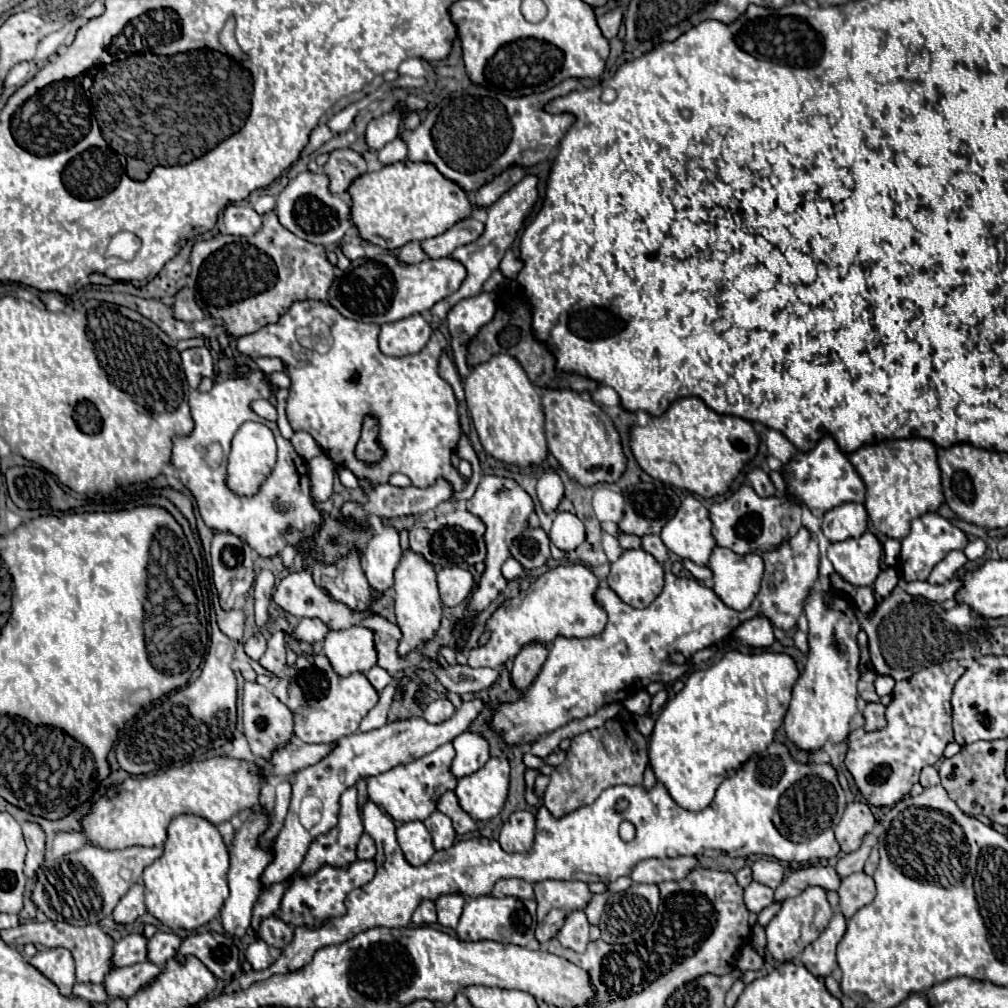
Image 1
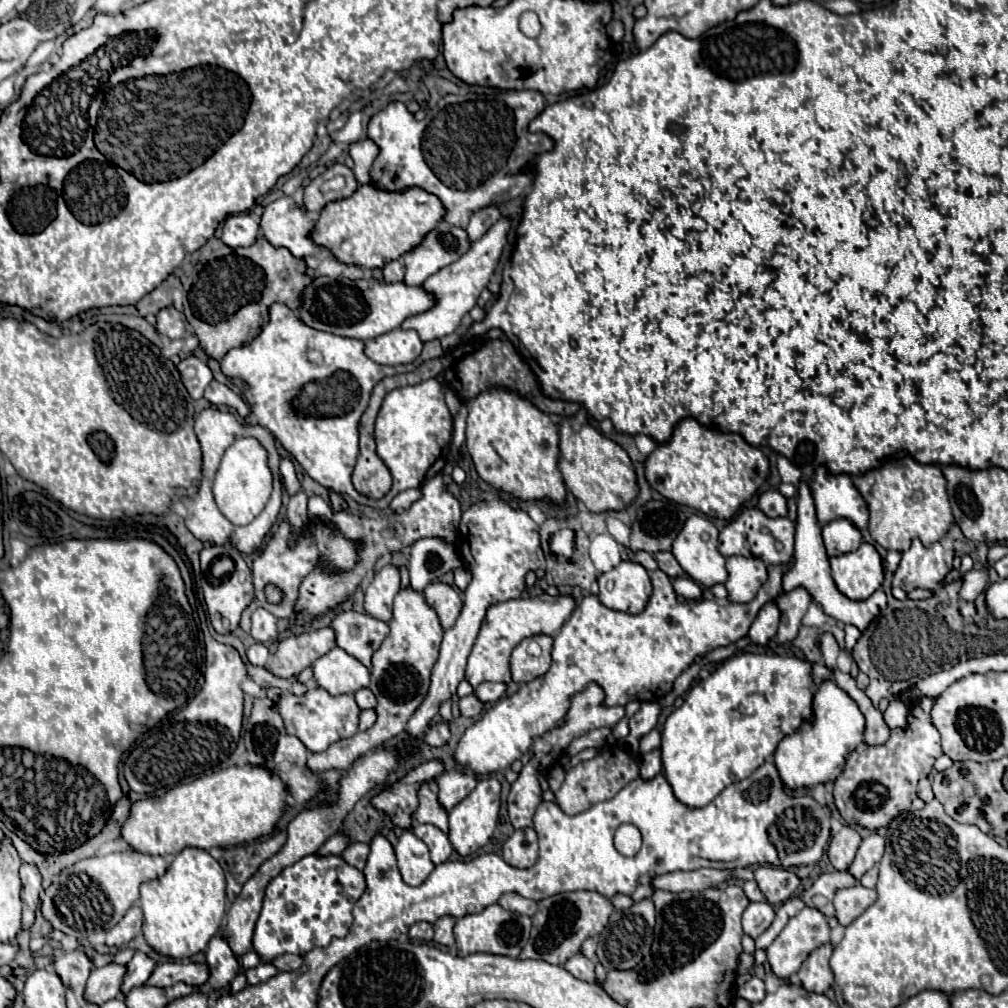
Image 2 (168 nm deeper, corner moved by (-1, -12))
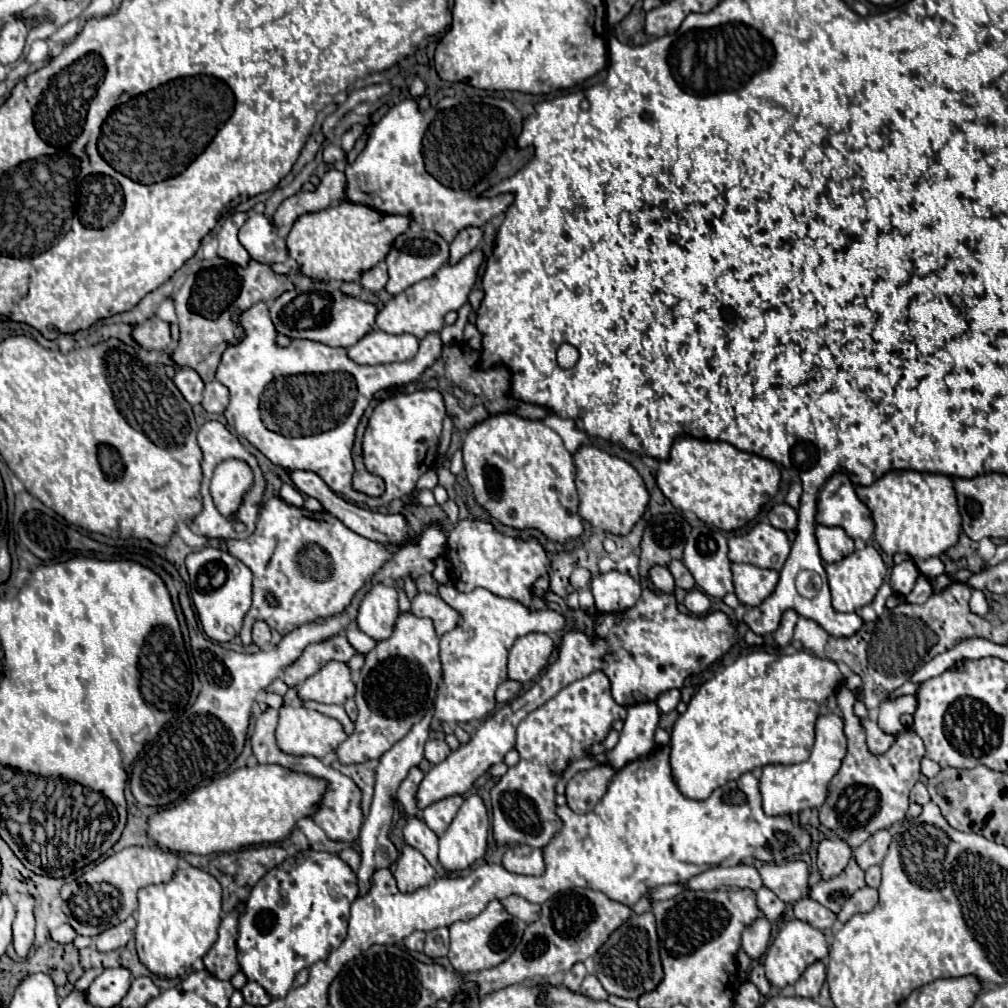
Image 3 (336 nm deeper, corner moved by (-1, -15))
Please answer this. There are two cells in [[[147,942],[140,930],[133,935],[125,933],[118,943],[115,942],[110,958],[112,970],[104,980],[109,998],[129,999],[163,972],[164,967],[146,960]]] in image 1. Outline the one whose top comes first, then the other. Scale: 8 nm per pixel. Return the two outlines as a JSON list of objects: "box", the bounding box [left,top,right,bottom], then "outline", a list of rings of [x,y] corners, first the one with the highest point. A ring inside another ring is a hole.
[{"box":[110,930,148,968],"outline":[[[140,930],[133,935],[122,935],[122,938],[113,945],[113,952],[110,958],[112,968],[130,967],[136,963],[146,961],[146,946],[148,939]]]},{"box":[105,960,164,999],"outline":[[[147,960],[130,967],[112,968],[108,976],[105,976],[105,991],[109,998],[129,999],[144,987],[151,985],[163,969],[164,967]]]}]

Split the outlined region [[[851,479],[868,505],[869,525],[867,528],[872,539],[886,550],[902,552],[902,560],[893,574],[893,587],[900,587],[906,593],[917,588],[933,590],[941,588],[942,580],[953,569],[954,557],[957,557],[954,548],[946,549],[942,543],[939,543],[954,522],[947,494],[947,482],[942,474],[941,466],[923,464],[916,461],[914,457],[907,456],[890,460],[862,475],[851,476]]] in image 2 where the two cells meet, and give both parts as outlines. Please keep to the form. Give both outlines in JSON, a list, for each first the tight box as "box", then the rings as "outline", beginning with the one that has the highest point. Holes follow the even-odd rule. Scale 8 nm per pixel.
[{"box":[851,456,954,552],"outline":[[[907,456],[851,479],[869,508],[868,531],[884,549],[903,552],[917,538],[923,545],[932,545],[940,542],[951,529],[954,520],[941,466],[923,464]]]},{"box":[892,539,957,593],"outline":[[[914,539],[909,549],[902,552],[892,585],[906,593],[917,588],[937,590],[953,569],[954,557],[957,557],[954,548],[946,549],[939,542],[926,546]]]}]

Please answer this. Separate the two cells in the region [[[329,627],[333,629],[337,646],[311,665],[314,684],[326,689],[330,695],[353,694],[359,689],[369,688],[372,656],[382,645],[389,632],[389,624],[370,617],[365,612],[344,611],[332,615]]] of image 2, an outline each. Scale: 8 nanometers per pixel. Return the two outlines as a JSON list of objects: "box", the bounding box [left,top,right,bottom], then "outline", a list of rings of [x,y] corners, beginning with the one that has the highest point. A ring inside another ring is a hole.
[{"box":[329,611,389,670],"outline":[[[344,611],[332,615],[329,627],[333,629],[337,646],[356,657],[371,670],[372,656],[389,632],[389,624],[370,617],[365,612]]]},{"box":[311,646,371,695],"outline":[[[339,646],[319,657],[311,667],[314,684],[330,695],[353,694],[370,686],[371,670]]]}]

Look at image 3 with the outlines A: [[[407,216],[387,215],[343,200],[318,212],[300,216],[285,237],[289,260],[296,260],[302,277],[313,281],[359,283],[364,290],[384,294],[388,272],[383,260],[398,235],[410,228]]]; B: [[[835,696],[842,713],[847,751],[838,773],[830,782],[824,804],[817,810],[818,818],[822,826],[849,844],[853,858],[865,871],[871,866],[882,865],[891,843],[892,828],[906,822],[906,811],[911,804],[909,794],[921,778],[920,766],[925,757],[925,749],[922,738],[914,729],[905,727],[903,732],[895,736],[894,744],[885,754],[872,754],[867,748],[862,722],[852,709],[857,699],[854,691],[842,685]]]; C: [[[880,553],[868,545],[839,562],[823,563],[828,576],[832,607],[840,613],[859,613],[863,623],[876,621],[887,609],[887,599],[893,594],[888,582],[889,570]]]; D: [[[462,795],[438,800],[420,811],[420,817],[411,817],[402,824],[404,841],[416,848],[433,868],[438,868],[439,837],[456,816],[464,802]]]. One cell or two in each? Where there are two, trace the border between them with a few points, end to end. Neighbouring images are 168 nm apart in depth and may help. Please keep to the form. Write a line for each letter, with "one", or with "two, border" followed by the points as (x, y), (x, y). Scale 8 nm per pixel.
A: two, border (382, 262), (380, 261), (364, 271), (359, 277), (359, 282)
B: two, border (890, 830), (885, 828), (872, 833), (852, 850)
C: two, border (887, 580), (877, 589), (873, 598), (858, 612)
D: two, border (419, 818), (429, 827), (439, 836)

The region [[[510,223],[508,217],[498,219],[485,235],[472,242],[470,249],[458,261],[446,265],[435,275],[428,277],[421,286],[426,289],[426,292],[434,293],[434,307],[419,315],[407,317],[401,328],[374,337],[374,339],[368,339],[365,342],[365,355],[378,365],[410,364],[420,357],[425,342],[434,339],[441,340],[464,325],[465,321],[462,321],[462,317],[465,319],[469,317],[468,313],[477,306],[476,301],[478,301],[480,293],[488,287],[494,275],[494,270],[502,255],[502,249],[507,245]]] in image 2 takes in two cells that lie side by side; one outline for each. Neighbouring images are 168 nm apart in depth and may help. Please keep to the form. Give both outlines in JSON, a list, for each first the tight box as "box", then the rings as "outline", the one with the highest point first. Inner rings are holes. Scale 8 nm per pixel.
[{"box":[401,217,510,341],"outline":[[[502,217],[498,219],[486,234],[472,242],[470,249],[454,263],[446,265],[437,271],[435,275],[428,277],[421,286],[426,289],[426,292],[434,293],[435,305],[432,309],[427,309],[424,313],[407,317],[401,328],[412,329],[418,332],[421,341],[433,341],[434,339],[441,340],[446,335],[450,335],[458,330],[469,317],[470,311],[477,306],[476,301],[480,297],[483,289],[488,287],[494,270],[497,268],[502,255],[502,249],[507,245],[508,233],[510,231],[510,219]]]},{"box":[365,328,425,366],"outline":[[[398,328],[365,342],[365,355],[378,365],[394,366],[413,363],[422,353],[425,342],[421,341],[418,332],[412,329]]]}]

